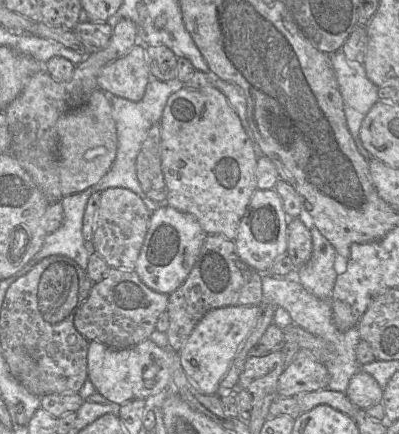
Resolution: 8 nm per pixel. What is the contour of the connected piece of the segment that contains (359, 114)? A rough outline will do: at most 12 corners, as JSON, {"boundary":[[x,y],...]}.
{"boundary":[[341,50],[329,55],[349,132],[368,162],[359,130],[379,100],[362,63]]}

